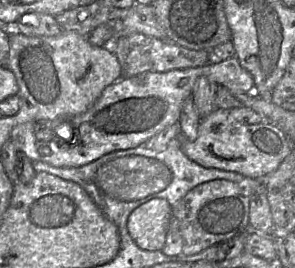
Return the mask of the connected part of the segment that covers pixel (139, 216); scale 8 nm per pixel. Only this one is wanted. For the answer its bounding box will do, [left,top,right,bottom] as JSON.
[127,198,172,250]

